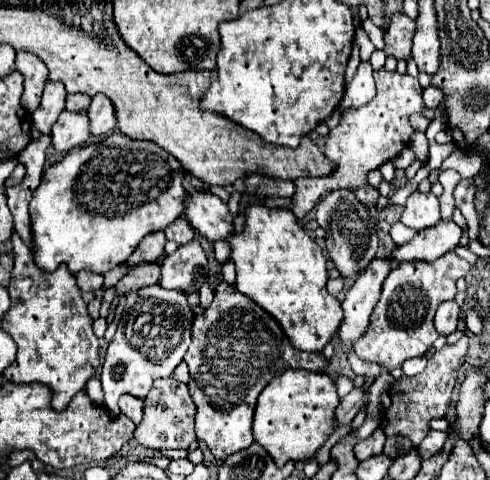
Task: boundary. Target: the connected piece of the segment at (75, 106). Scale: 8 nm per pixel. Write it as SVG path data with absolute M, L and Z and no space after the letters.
M68 95L66 97L66 109L68 111L88 109L88 105L90 105L90 95Z

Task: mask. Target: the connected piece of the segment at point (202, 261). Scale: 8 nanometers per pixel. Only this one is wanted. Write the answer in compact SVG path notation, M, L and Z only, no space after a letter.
M194 239L192 243L180 245L172 255L162 259L162 277L164 287L182 289L184 293L198 291L206 281L208 259L202 245Z

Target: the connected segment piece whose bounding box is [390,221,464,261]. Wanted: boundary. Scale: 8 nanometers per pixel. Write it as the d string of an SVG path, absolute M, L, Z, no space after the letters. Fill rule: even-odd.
M440 221L438 227L426 227L426 231L418 231L410 243L400 245L390 257L394 261L434 261L452 251L460 243L462 233L464 229L454 221Z

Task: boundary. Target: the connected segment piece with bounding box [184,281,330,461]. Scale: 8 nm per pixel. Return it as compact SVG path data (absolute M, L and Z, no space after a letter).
M222 281L216 287L212 305L194 319L192 343L184 355L184 361L188 363L188 369L190 369L188 387L198 409L196 437L198 441L204 441L208 449L214 453L214 457L220 461L236 451L250 447L250 443L254 443L254 435L252 435L254 407L256 407L258 395L262 393L266 383L270 383L270 379L274 379L276 375L280 375L282 371L290 367L326 371L326 367L330 365L330 361L322 353L304 353L304 351L298 351L296 347L290 347L290 339L286 339L286 333L282 331L282 327L278 327L278 321L270 317L266 311L262 311L258 303L238 293L236 285L230 285L226 281Z

